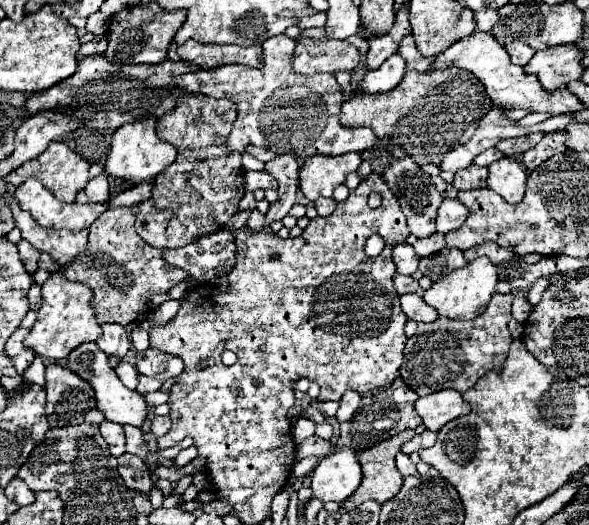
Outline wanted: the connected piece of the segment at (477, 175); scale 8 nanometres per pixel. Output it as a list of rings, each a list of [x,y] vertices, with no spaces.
[[[470,164],[468,168],[462,168],[460,172],[456,172],[456,178],[454,178],[452,184],[458,190],[484,188],[486,186],[486,178],[488,178],[488,168],[480,168],[476,164]]]

